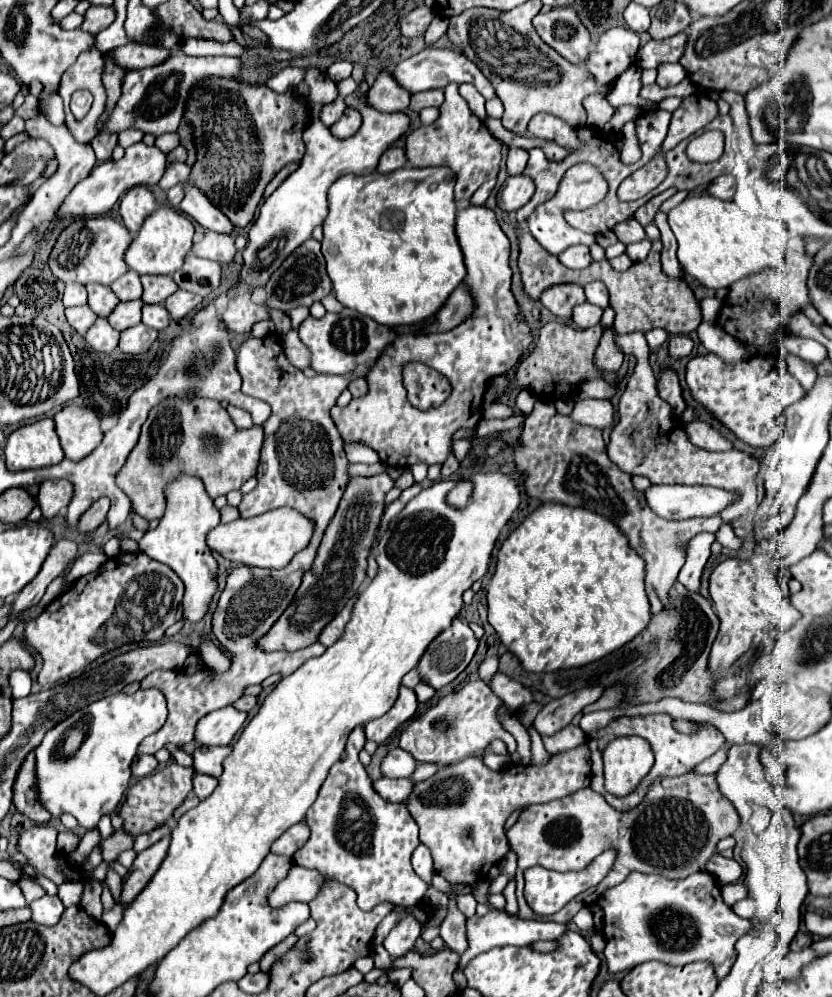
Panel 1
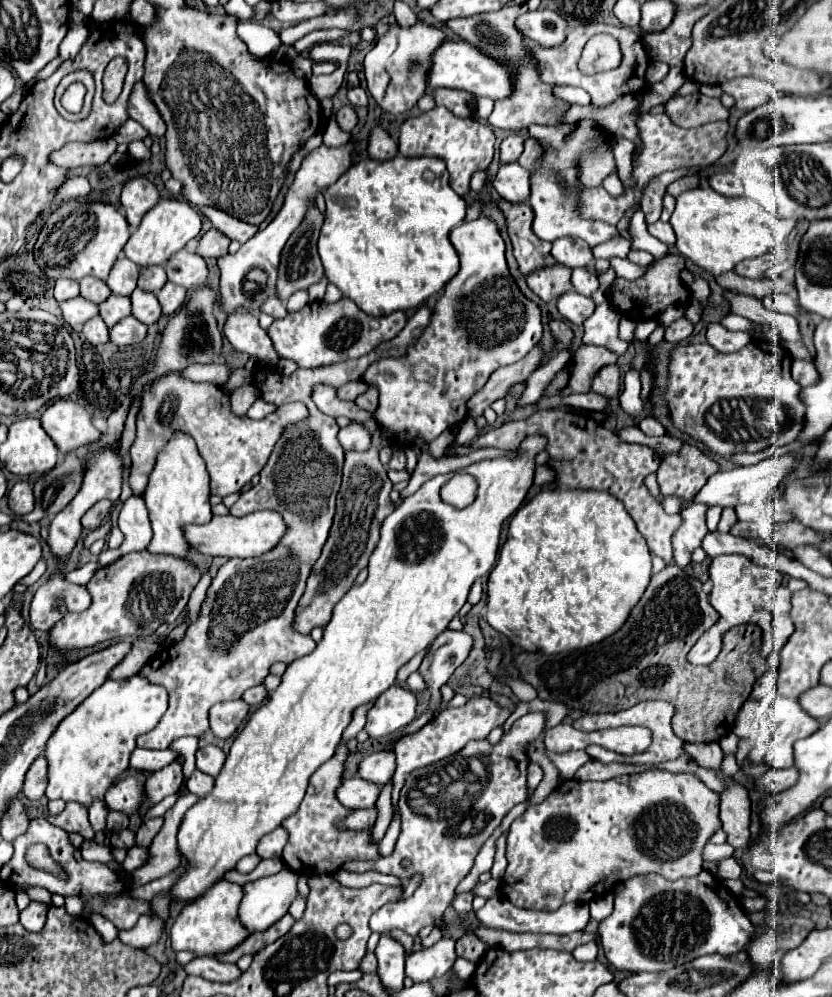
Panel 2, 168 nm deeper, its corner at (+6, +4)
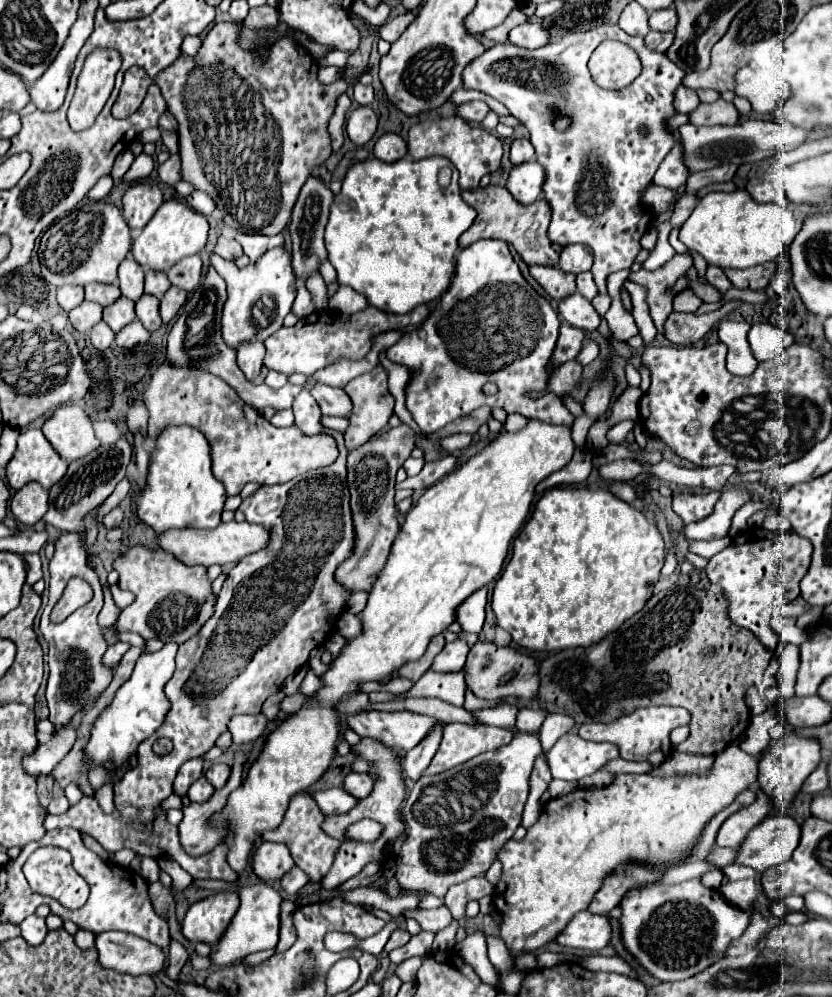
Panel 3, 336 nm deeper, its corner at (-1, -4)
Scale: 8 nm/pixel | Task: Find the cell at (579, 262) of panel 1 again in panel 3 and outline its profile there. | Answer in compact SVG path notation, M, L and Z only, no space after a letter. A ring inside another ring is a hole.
M583 244L563 246L561 260L559 260L559 268L563 272L579 274L585 270L591 270L591 266L593 266L593 252L587 246L583 246Z

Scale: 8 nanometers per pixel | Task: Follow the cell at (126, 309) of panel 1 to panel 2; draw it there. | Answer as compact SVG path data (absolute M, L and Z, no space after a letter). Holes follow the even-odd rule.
M112 294L108 300L104 300L100 304L100 316L108 324L108 328L112 328L116 322L120 322L122 318L126 318L130 314L132 314L132 302L126 296Z

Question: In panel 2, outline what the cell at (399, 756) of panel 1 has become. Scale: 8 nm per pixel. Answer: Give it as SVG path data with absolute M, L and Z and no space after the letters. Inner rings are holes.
M380 750L380 752L366 756L358 768L360 778L366 778L380 786L384 786L388 780L392 780L394 772L396 772L396 756L392 750Z

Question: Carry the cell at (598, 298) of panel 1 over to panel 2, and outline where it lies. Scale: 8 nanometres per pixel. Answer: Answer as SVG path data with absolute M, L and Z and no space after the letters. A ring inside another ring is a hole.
M574 268L572 270L572 284L574 284L574 290L582 296L592 296L600 288L598 276L586 272L584 268Z

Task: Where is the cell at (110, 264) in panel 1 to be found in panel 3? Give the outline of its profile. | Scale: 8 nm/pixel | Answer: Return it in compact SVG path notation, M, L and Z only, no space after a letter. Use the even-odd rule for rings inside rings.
M87 202L63 216L41 236L37 254L41 262L41 276L49 284L85 286L89 282L117 282L117 266L129 250L131 234L121 210L109 202Z

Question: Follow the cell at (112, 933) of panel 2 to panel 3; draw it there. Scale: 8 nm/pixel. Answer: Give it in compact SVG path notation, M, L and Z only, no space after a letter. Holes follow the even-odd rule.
M120 931L101 932L96 935L95 948L99 964L125 974L149 974L163 972L163 950L141 938Z

